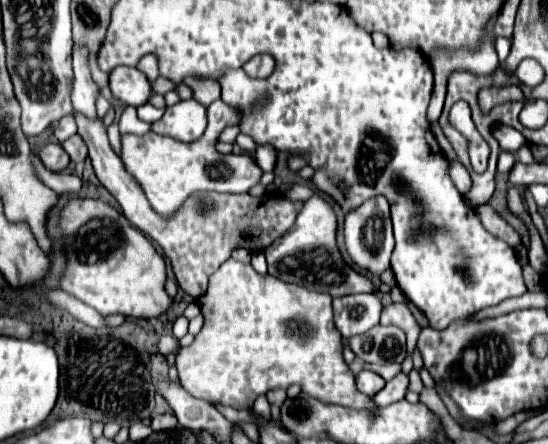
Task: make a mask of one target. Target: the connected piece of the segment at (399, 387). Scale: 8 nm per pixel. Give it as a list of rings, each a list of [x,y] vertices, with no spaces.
[[[401,372],[401,374],[397,374],[393,380],[389,380],[389,382],[385,384],[385,388],[373,396],[373,400],[375,400],[379,406],[395,404],[395,402],[399,402],[399,400],[405,398],[407,386],[409,386],[409,378],[407,378],[407,374]]]

